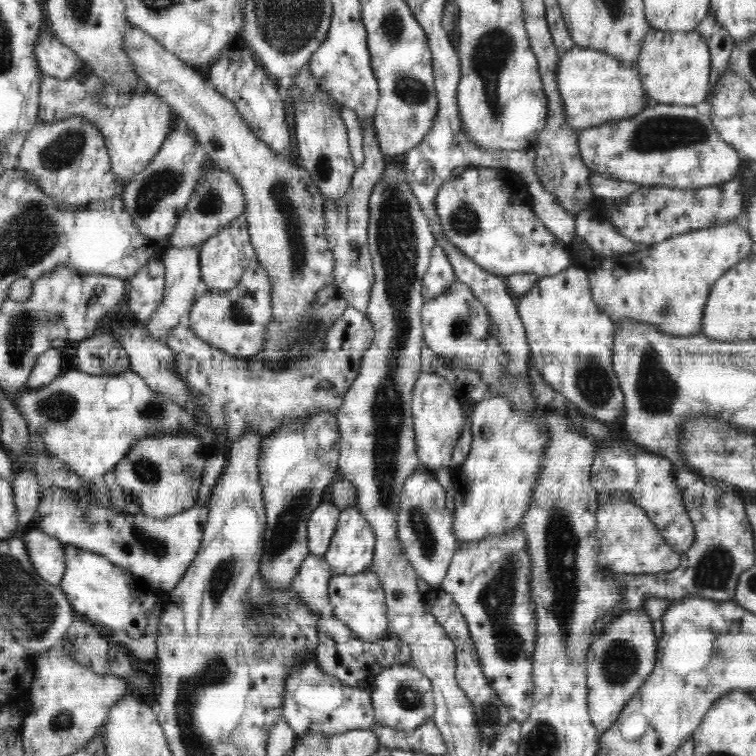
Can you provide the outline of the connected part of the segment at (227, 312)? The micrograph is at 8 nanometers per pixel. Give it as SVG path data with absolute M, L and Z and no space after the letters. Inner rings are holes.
M250 263L240 282L229 291L209 291L195 300L185 319L196 336L234 357L256 356L266 342L266 330L272 319L272 283L262 263Z

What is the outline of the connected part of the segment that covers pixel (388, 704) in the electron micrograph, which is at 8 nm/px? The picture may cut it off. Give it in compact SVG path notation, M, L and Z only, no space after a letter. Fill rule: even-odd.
M408 663L384 668L376 676L370 692L375 723L400 733L413 732L422 727L422 724L432 719L436 708L431 681L418 668Z

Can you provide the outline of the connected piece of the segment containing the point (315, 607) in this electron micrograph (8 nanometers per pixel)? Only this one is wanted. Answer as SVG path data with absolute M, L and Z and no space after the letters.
M309 552L293 578L291 587L312 613L320 616L332 615L328 594L332 576L332 569L323 555L316 556Z

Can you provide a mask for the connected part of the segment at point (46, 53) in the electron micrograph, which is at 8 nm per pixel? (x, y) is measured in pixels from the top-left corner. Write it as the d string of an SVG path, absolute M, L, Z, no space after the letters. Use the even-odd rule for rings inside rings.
M50 30L38 34L38 40L34 44L34 53L36 53L38 69L44 75L66 79L87 70L83 60L55 38Z

